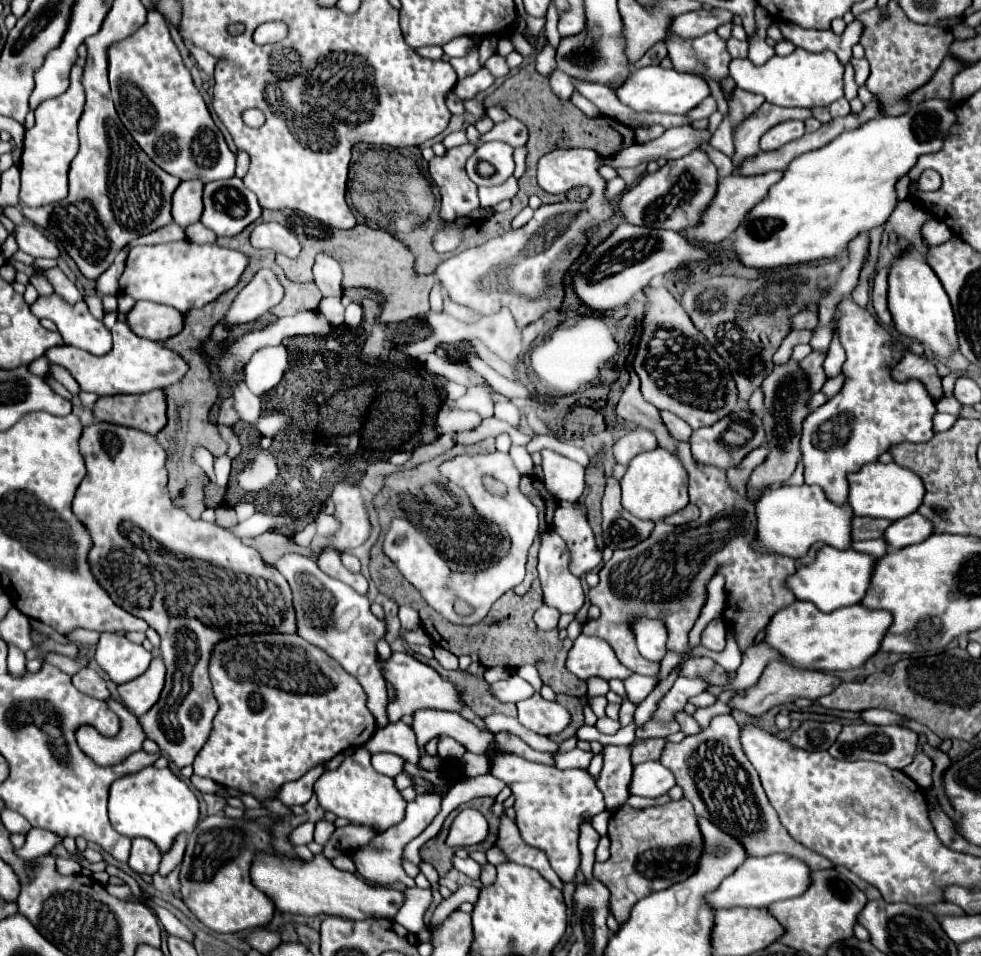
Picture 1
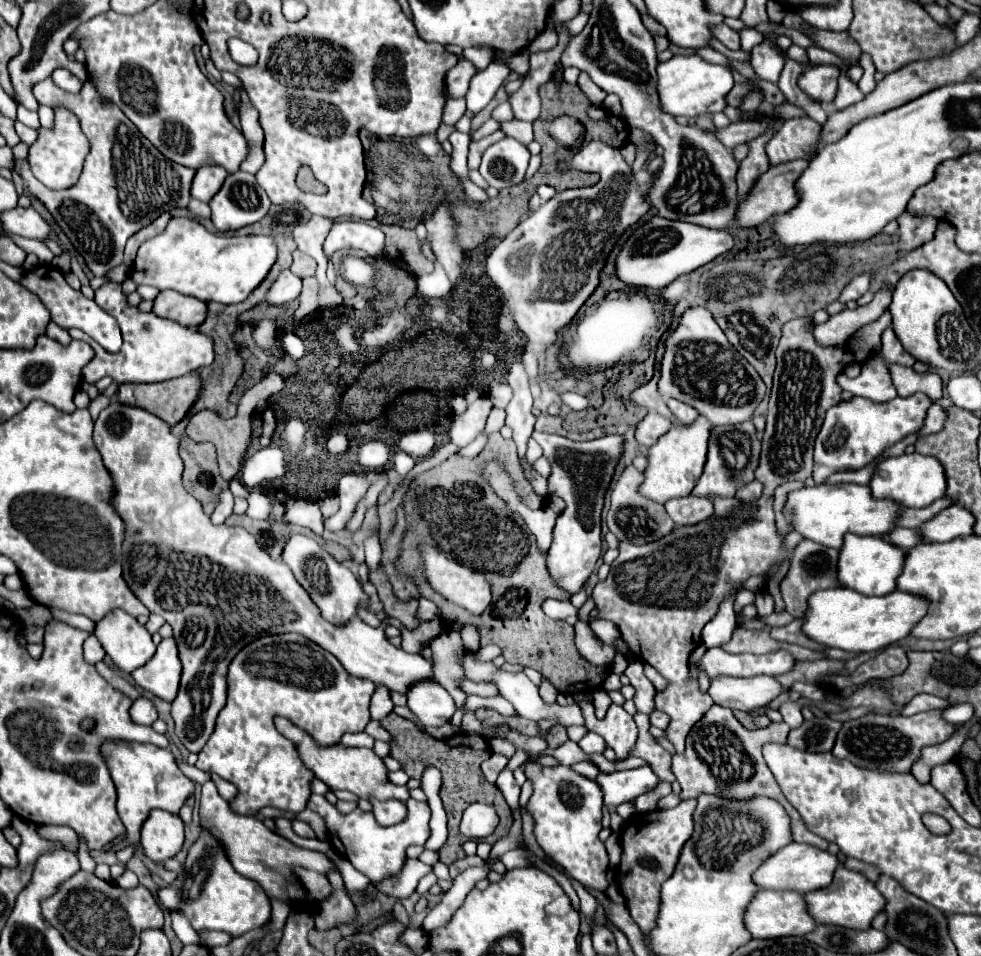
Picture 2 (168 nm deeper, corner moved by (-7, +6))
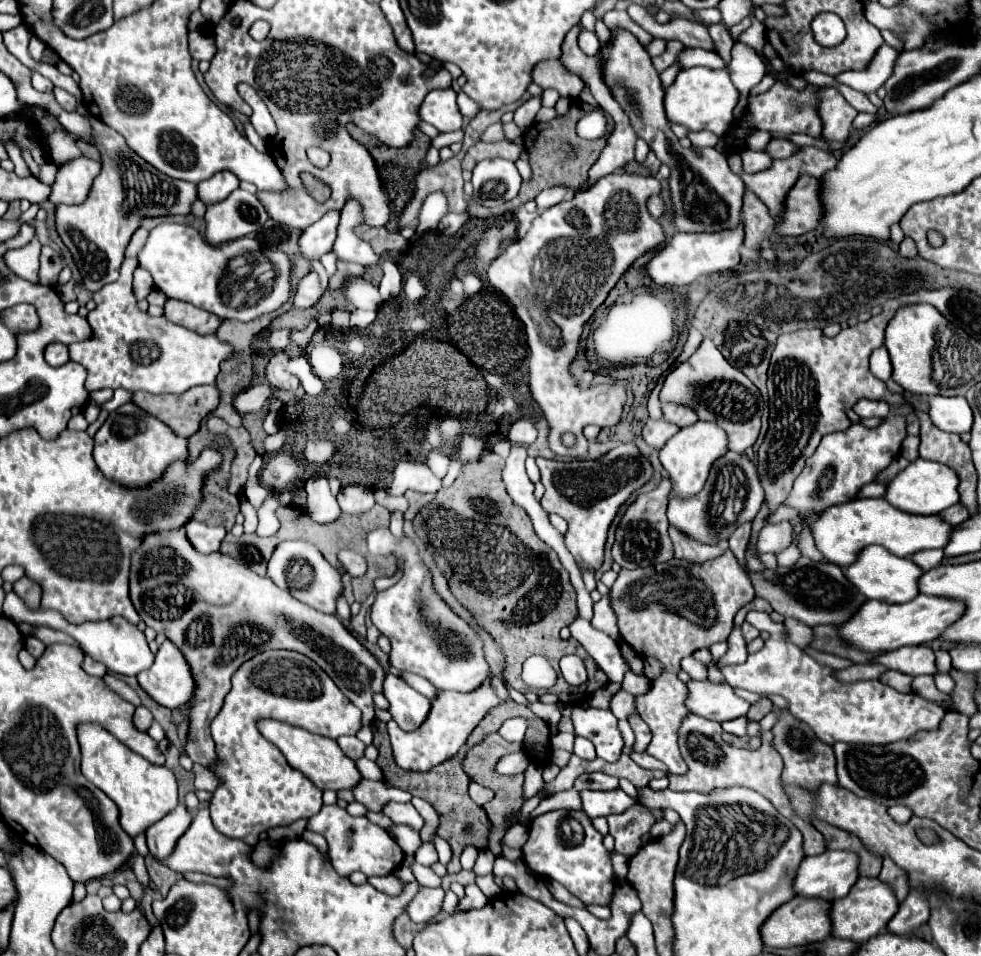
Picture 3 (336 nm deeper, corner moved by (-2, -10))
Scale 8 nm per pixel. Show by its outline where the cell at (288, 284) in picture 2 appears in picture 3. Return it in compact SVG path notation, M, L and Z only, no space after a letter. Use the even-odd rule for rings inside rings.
M309 272L309 274L297 284L297 288L295 288L295 292L293 292L293 298L291 298L293 308L309 308L309 306L313 306L313 304L321 298L321 294L323 294L323 290L321 290L321 286L319 286L317 274L315 274L315 272Z

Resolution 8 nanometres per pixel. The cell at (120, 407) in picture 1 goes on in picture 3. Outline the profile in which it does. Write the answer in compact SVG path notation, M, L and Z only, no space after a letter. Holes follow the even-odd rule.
M193 386L183 394L147 394L135 392L131 398L147 414L163 420L177 436L189 438L197 432L199 422L219 404L215 386Z

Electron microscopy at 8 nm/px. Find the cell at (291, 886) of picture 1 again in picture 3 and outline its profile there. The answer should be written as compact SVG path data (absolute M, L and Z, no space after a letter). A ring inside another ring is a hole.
M201 808L193 814L193 822L191 826L187 828L187 832L179 838L173 854L169 858L163 860L163 864L167 864L169 868L177 870L177 872L203 872L203 874L209 874L209 876L217 876L217 878L227 878L229 872L229 864L235 856L251 856L251 846L249 844L243 844L241 840L235 840L235 838L229 838L229 836L223 836L221 832L217 832L217 828L213 826L211 822L211 816L209 816L209 810L207 808Z

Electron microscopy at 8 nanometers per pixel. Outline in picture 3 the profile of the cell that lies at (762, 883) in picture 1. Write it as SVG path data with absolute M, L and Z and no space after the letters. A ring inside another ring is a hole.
M825 850L819 856L803 858L793 878L793 890L795 896L833 902L843 898L857 878L857 856L853 852Z

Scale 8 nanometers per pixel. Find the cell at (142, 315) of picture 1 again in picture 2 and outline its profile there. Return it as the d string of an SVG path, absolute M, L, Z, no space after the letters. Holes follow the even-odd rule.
M162 290L154 300L154 312L188 328L196 328L206 320L208 306L204 300L198 300L194 296L186 296L174 290Z

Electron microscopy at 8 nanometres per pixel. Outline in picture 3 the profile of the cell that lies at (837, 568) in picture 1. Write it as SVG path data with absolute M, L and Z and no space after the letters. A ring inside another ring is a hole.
M867 546L857 554L855 562L843 570L843 574L847 574L847 580L851 580L851 584L855 584L855 588L859 588L865 598L887 604L901 604L913 600L919 594L917 580L923 570L915 566L909 558L899 558L887 552L883 546Z

